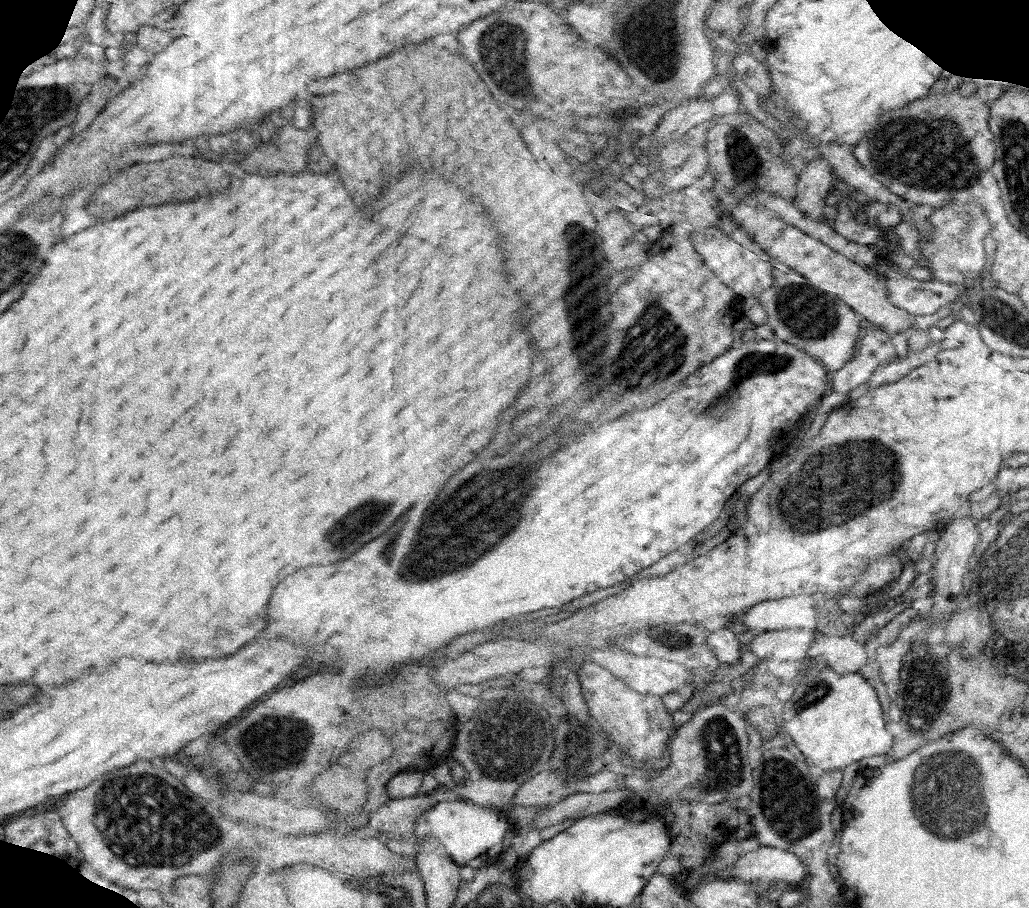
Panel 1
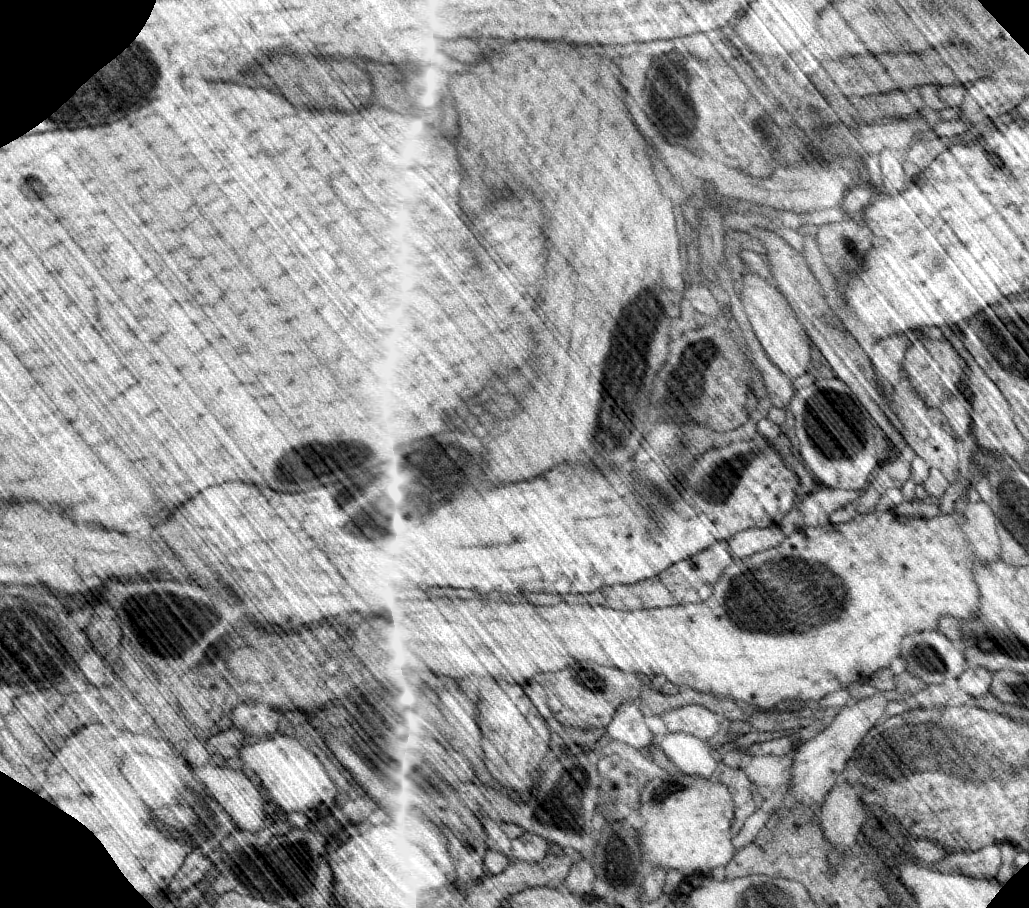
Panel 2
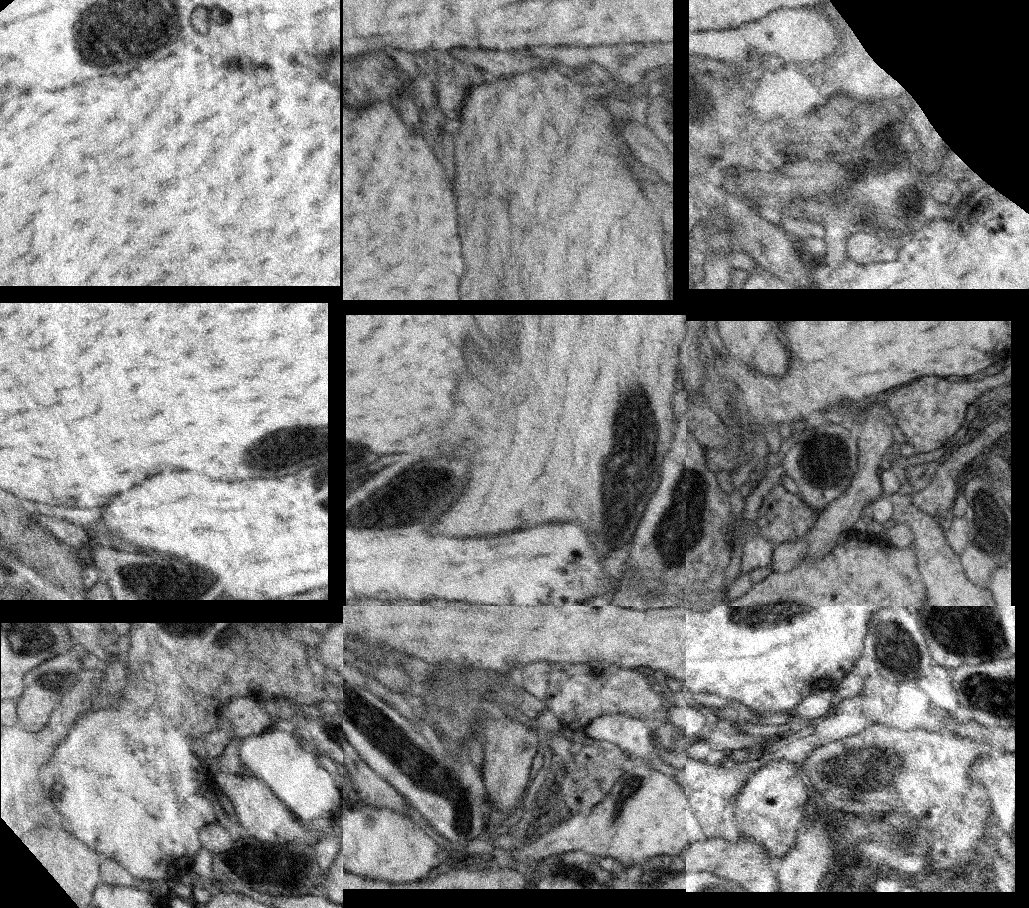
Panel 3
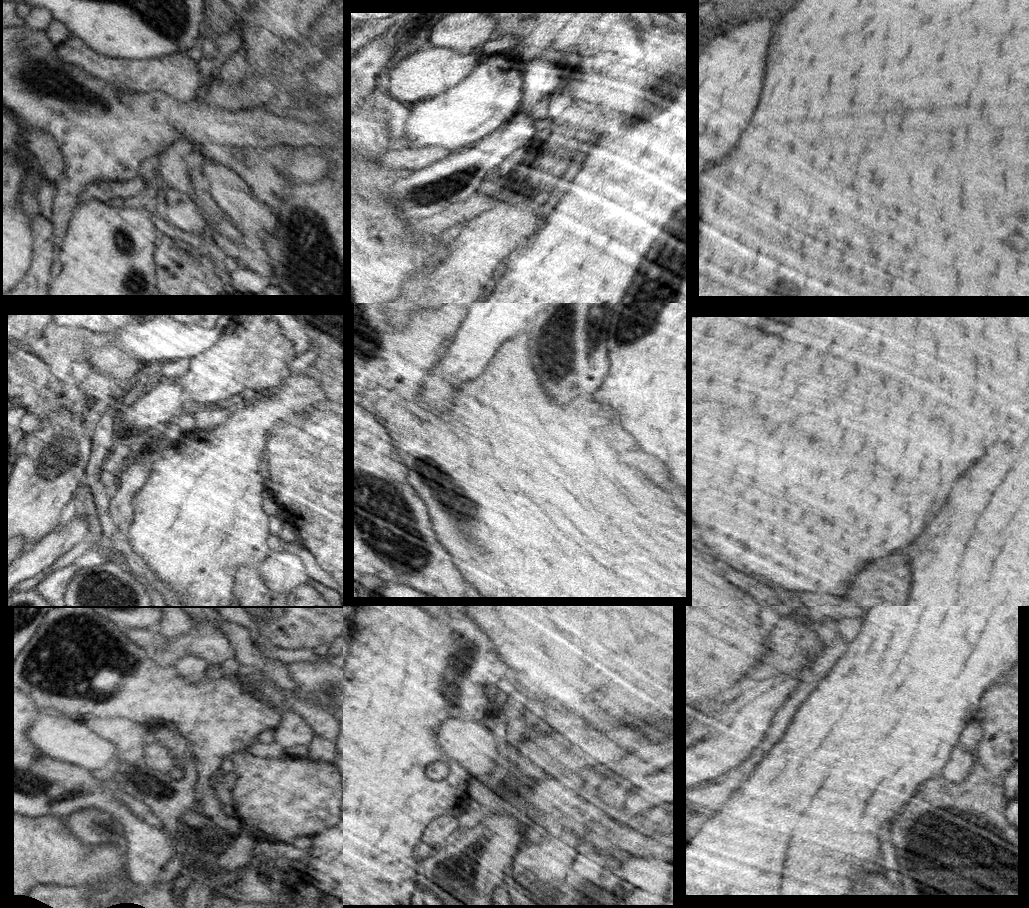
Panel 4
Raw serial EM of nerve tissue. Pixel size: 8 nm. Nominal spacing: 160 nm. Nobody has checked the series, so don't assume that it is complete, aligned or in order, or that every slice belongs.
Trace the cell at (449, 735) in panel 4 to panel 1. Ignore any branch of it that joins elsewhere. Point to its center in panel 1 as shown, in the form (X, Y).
(741, 266)

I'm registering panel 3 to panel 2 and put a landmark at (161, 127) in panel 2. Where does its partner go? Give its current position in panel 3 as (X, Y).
(192, 77)

